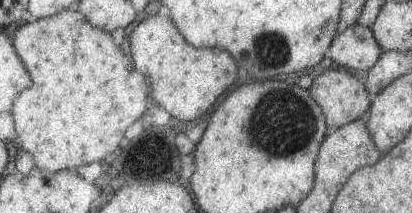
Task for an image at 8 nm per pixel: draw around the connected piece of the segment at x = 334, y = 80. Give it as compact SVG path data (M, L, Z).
M345 69L323 71L314 78L310 93L325 111L329 126L337 129L359 119L373 99L366 83Z

